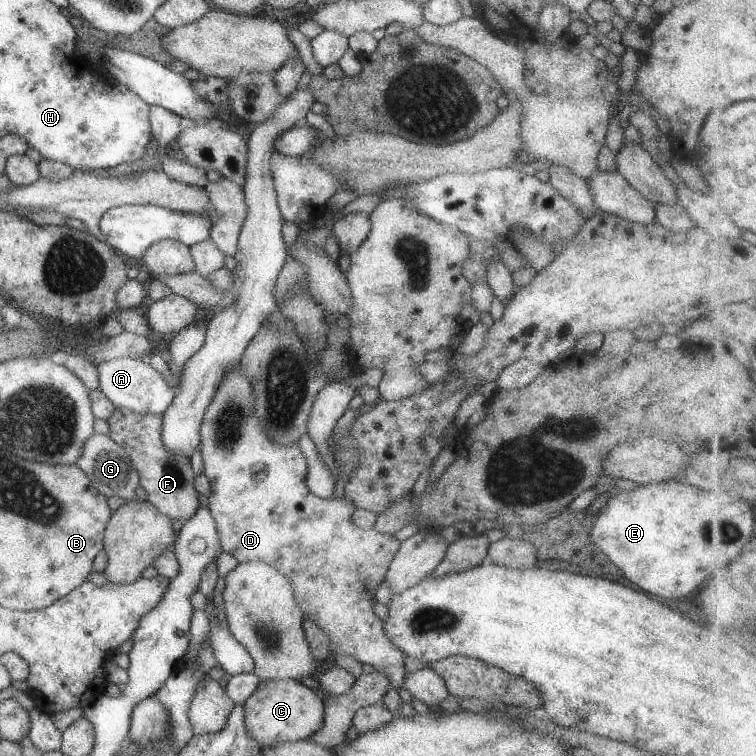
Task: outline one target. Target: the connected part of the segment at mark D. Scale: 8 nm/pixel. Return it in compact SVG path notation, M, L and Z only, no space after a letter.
M237 364L235 369L226 372L223 380L219 383L214 397L211 399L211 402L209 402L209 406L207 406L206 412L203 415L202 423L200 424L200 444L198 448L202 456L202 472L207 475L208 481L210 482L210 494L207 496L207 506L217 529L217 534L220 540L220 550L234 556L238 563L261 561L272 566L291 583L293 596L295 597L299 608L301 608L303 616L307 615L315 623L318 623L321 630L323 630L323 632L330 638L331 651L335 652L336 655L352 656L359 662L359 664L369 664L375 671L378 671L379 673L381 672L381 676L385 676L389 680L391 687L395 690L399 690L403 686L402 683L404 679L404 654L398 648L395 648L391 644L391 641L386 637L382 627L382 621L373 613L371 604L373 603L374 590L384 578L387 567L389 566L395 551L399 548L400 541L395 539L393 535L377 532L373 528L363 530L362 528L355 526L355 524L351 522L350 516L352 511L356 509L356 506L352 503L352 500L348 499L343 493L338 497L334 496L332 499L320 499L314 494L311 494L305 484L307 474L306 458L303 456L303 453L300 452L297 443L289 446L272 443L260 429L258 422L259 418L252 412L253 403L254 398L250 380L242 371L238 370Z

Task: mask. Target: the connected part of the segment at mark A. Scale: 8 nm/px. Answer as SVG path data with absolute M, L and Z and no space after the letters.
M119 357L96 365L98 389L114 404L142 415L156 415L170 405L176 388L169 387L146 359Z

